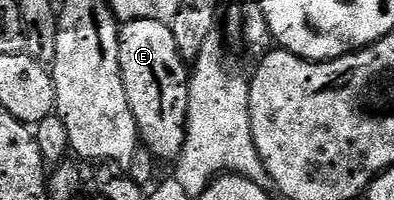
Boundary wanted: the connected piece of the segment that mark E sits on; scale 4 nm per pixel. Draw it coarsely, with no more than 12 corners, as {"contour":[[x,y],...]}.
{"contour":[[170,24],[119,30],[125,99],[142,148],[178,161],[189,65]]}

